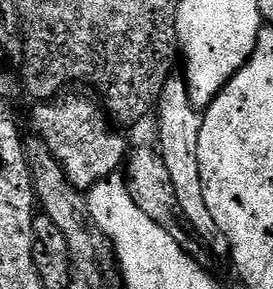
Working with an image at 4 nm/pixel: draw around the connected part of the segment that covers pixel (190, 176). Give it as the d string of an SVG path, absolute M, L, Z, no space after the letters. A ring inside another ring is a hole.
M169 77L160 94L158 115L160 111L160 156L166 161L166 170L174 181L174 189L178 189L178 201L182 205L182 213L186 213L186 221L196 230L205 248L216 255L227 256L228 239L218 229L210 208L206 205L206 197L202 197L202 169L198 169L198 133L200 132L201 112L190 101L188 84L183 78Z

